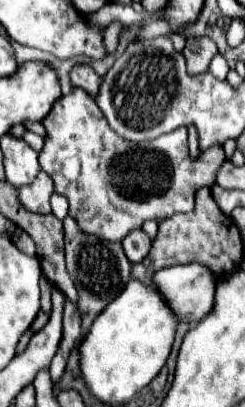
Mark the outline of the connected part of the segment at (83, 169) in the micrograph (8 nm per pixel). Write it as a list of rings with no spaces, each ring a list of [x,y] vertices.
[[[77,87],[53,105],[49,115],[43,119],[43,125],[47,129],[47,137],[45,137],[45,147],[39,153],[41,169],[55,181],[55,191],[69,199],[69,215],[77,221],[79,229],[83,233],[97,235],[105,241],[125,239],[129,231],[139,229],[147,219],[163,221],[175,213],[189,213],[195,205],[193,203],[195,191],[205,185],[211,187],[215,183],[217,169],[223,165],[221,145],[209,147],[193,161],[187,149],[185,127],[179,127],[153,141],[143,141],[143,143],[125,141],[121,135],[109,129],[109,123],[105,121],[105,115],[97,107],[95,99]]]

